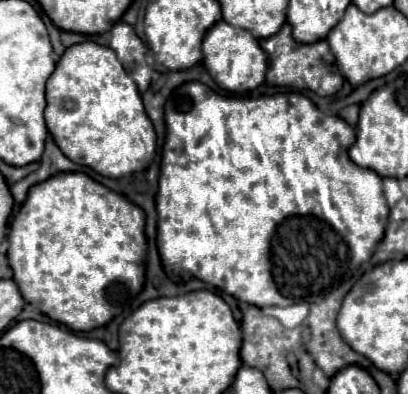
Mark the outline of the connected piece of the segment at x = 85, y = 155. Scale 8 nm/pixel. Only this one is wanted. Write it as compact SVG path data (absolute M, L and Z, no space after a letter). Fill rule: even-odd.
M82 42L70 46L64 52L64 56L56 64L54 74L46 82L44 118L58 148L76 164L88 166L102 176L122 178L146 170L152 164L156 152L154 126L144 112L144 104L134 80L126 76L126 70L112 48L100 46L96 42Z

